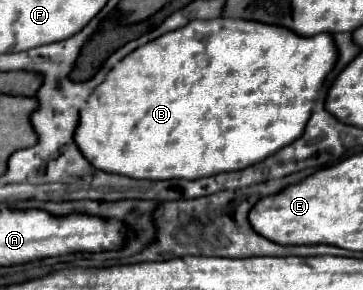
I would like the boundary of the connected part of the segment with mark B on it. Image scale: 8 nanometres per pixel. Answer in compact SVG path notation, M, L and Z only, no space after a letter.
M211 19L211 21L191 21L187 27L181 27L177 31L171 31L139 49L135 49L131 55L121 59L105 77L103 81L91 91L87 103L79 111L79 125L75 131L75 143L83 157L97 169L105 173L115 175L127 175L131 179L151 179L151 181L163 181L163 179L201 179L209 175L217 175L223 171L239 171L253 163L263 161L265 157L273 155L287 143L293 143L303 133L303 127L307 125L307 119L311 117L311 107L319 95L319 89L327 77L327 73L333 69L337 61L337 47L331 39L331 35L315 35L311 39L303 39L295 33L283 31L283 27L267 27L261 23L241 21L241 19Z

